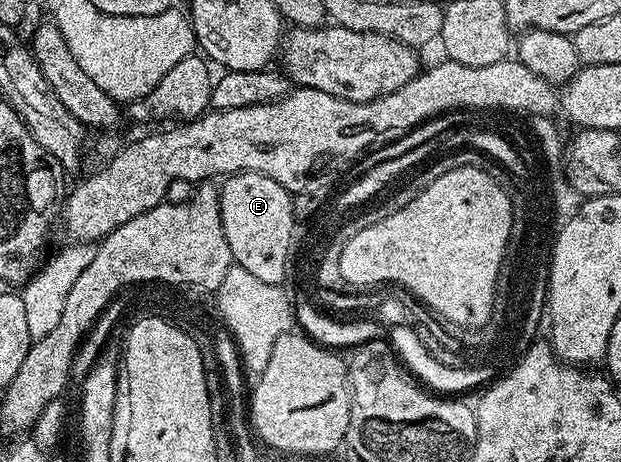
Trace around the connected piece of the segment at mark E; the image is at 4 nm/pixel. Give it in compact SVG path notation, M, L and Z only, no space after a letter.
M234 173L226 176L219 185L221 199L221 218L223 219L223 235L227 235L227 247L231 247L231 255L236 264L242 265L251 275L263 279L263 283L281 285L285 272L290 272L287 247L293 235L293 200L289 190L283 188L275 179L267 179L267 175L258 173Z

